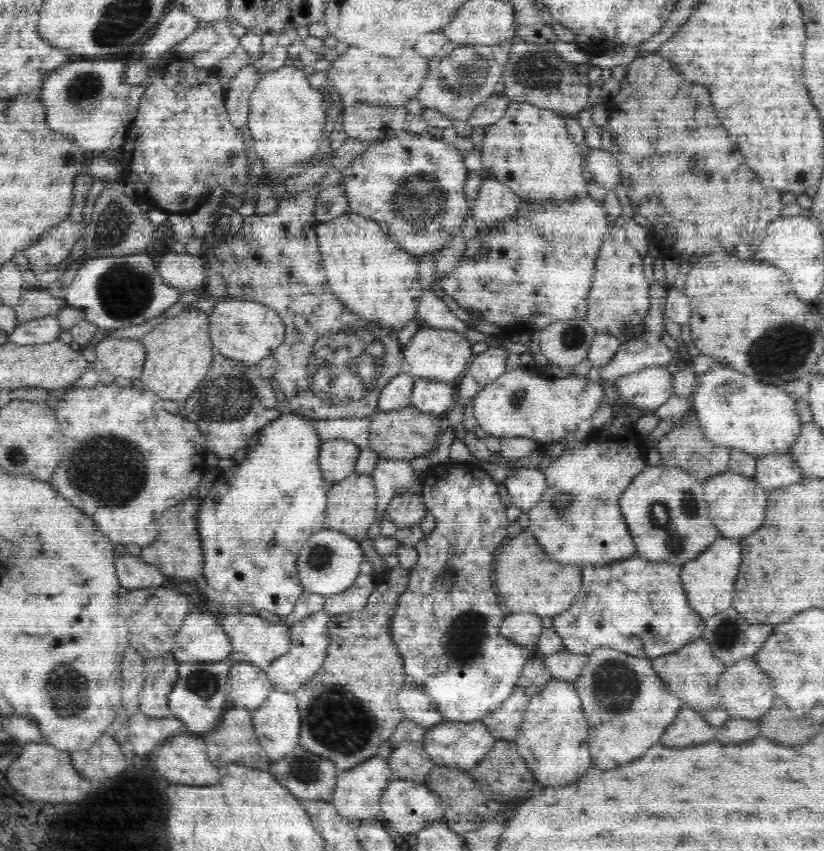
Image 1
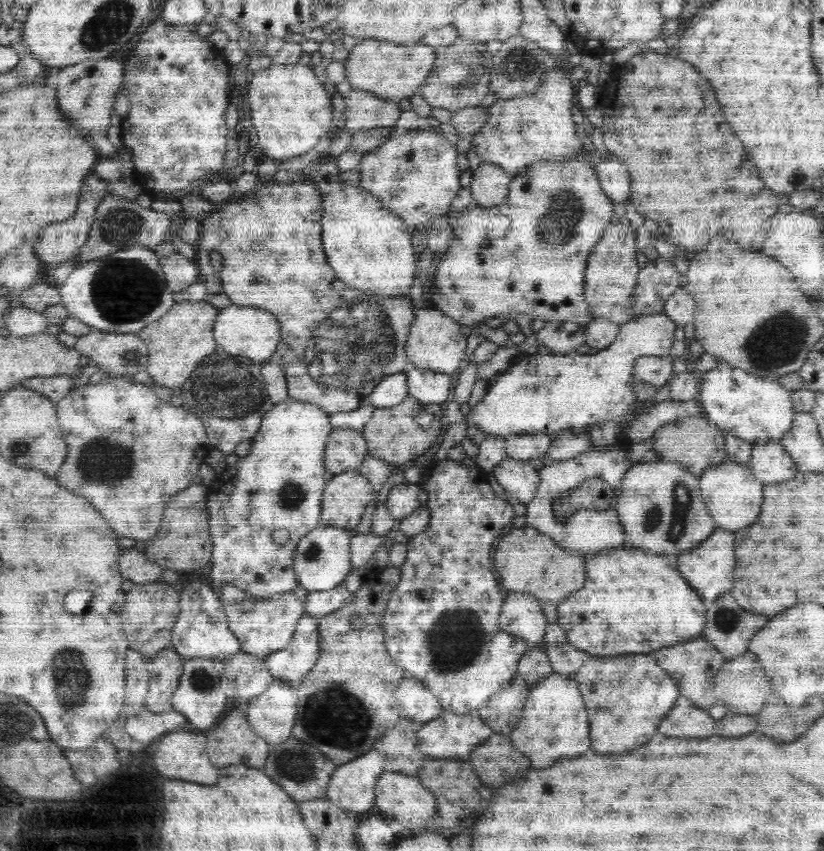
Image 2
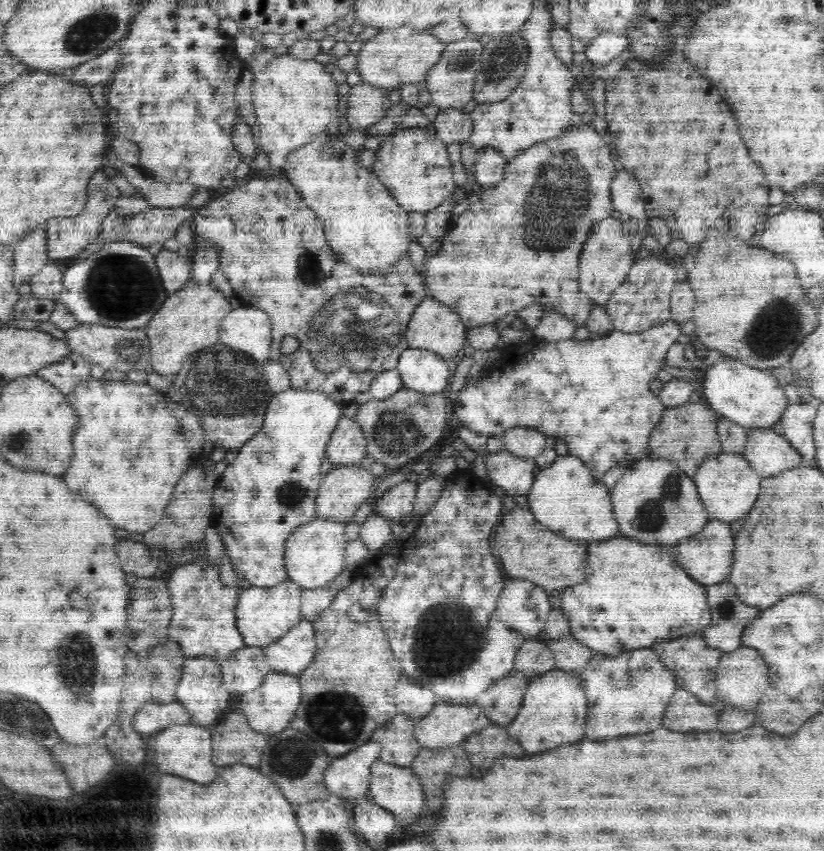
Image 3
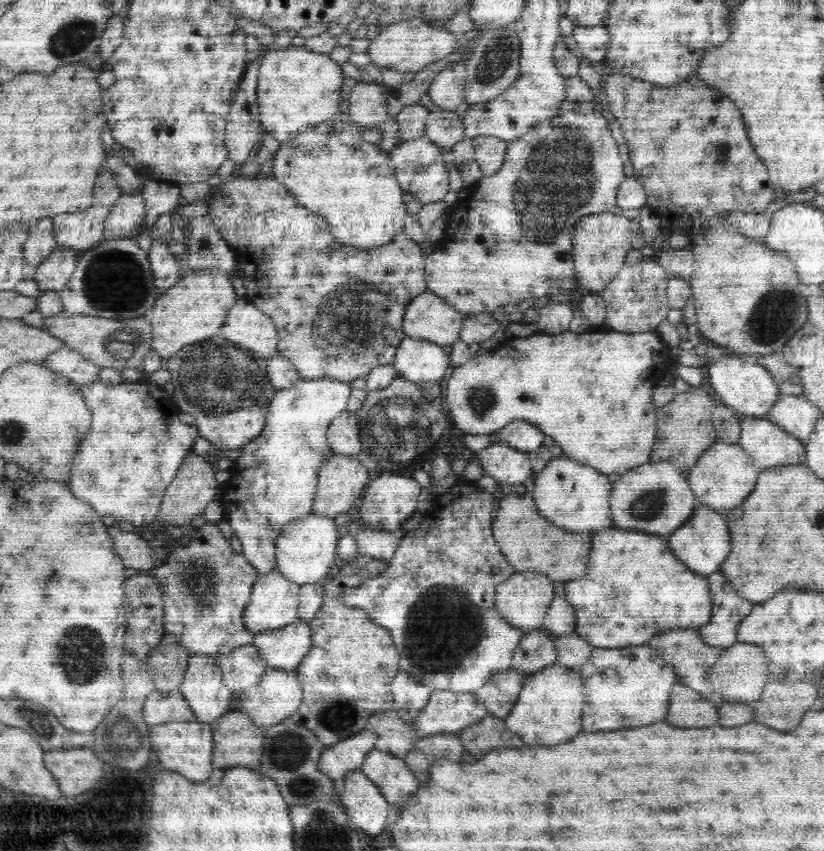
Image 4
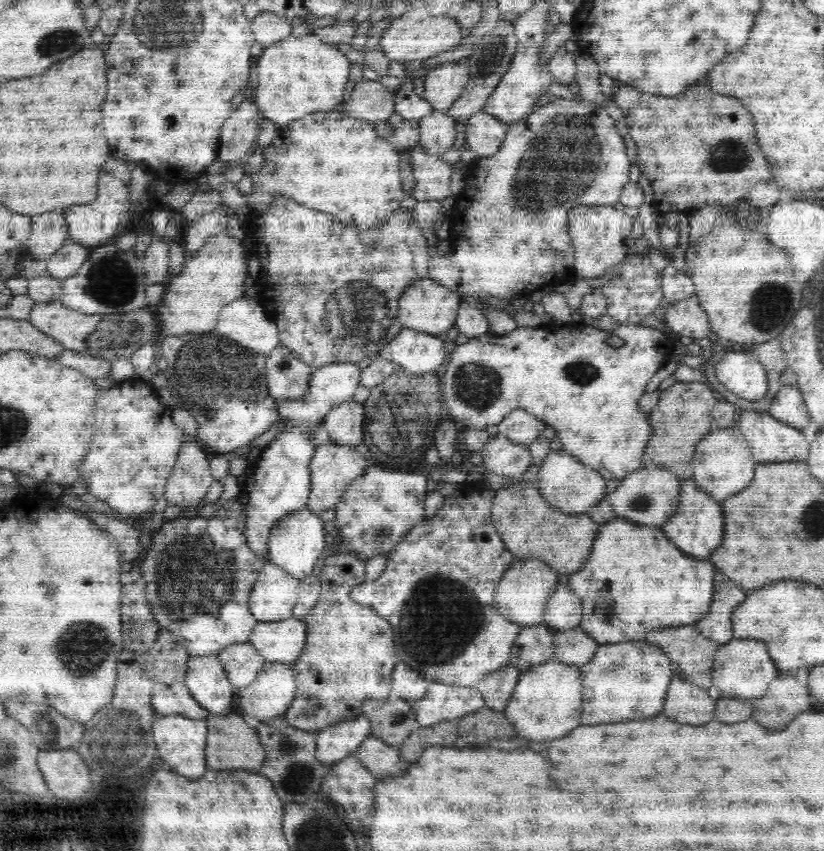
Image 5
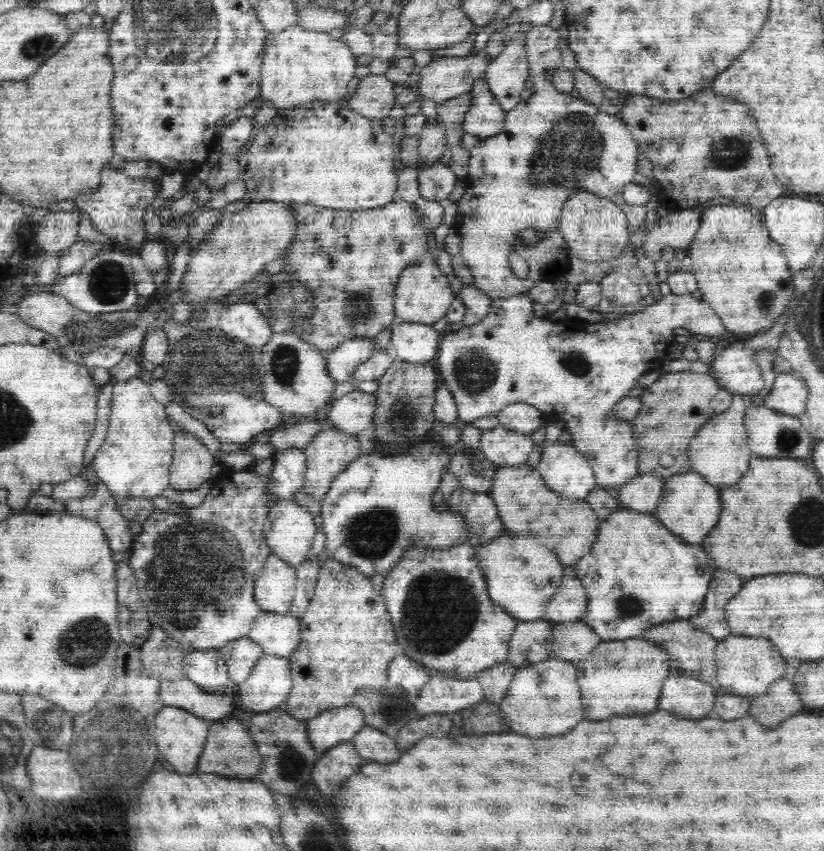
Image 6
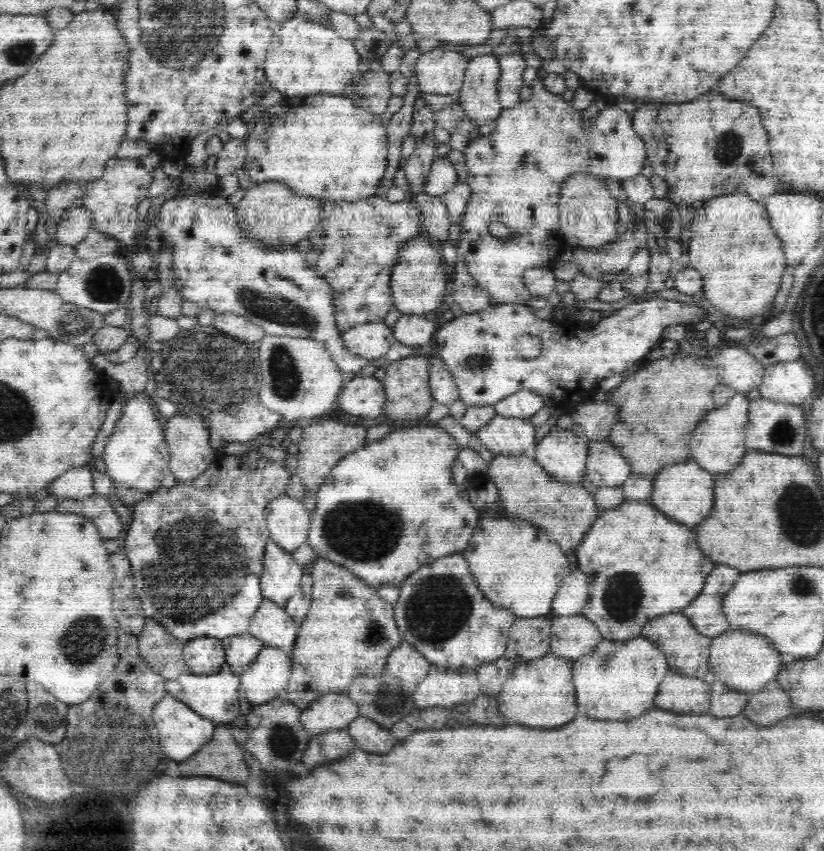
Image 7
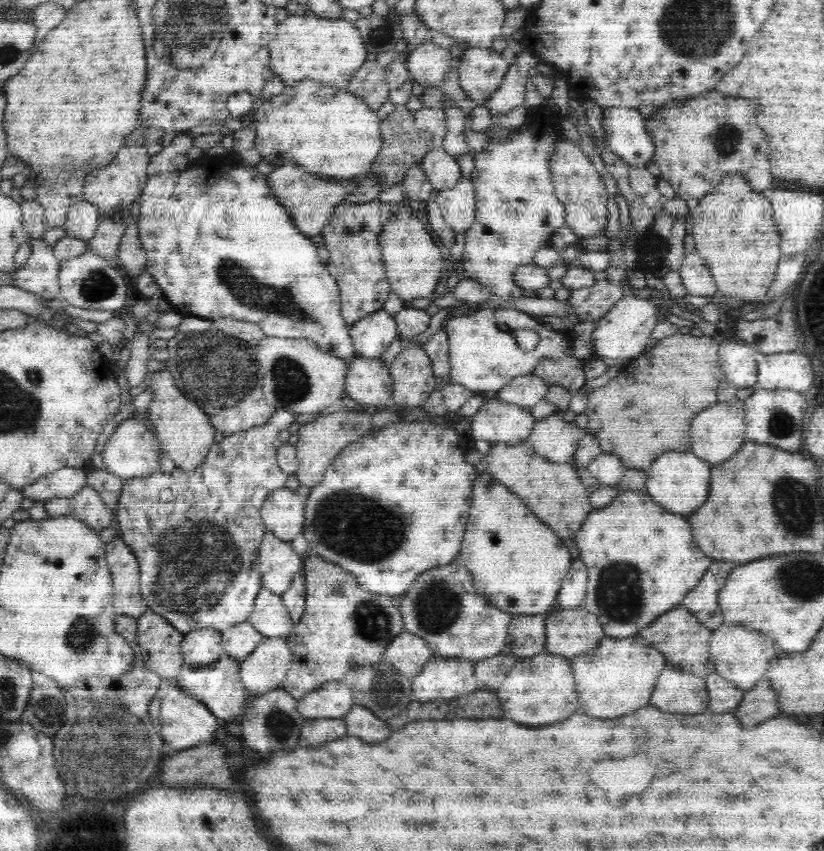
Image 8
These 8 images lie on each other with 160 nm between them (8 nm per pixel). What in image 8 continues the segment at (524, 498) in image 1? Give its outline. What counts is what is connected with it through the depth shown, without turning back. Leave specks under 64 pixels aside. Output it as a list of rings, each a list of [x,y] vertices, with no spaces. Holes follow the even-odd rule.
[[[493,397],[473,416],[471,434],[477,440],[489,443],[518,444],[526,442],[535,423],[530,409],[504,404]]]

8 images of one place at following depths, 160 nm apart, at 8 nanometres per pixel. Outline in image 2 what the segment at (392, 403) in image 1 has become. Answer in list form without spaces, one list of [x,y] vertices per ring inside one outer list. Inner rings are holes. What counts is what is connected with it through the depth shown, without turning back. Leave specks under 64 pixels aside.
[[[405,372],[394,373],[377,383],[368,402],[372,403],[375,408],[390,408],[390,406],[400,404],[408,396],[409,390]]]

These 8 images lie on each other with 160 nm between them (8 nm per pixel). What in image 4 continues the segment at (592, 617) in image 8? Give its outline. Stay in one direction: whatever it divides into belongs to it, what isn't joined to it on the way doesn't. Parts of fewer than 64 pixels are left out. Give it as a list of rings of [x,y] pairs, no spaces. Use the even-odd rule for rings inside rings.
[[[576,632],[554,637],[557,650],[556,664],[577,669],[586,662],[595,646],[590,644]]]

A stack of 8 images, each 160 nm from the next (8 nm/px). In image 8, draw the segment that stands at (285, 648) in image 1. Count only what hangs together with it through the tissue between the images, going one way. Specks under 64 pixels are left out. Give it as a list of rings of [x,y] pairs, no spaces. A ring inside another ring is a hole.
[[[266,530],[260,544],[261,583],[274,594],[284,594],[296,577],[302,576],[305,556],[296,553],[291,541],[280,540]]]

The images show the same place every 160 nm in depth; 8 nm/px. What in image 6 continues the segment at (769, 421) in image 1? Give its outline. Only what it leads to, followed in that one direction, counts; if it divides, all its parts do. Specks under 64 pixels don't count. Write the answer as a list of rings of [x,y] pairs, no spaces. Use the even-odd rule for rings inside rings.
[[[730,346],[710,362],[710,371],[720,388],[740,395],[757,395],[764,378],[753,353],[746,346]]]

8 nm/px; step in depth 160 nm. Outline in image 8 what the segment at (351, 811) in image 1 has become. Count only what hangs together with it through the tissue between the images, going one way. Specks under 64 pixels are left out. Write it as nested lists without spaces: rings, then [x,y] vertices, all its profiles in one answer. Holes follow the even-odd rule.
[[[341,680],[328,681],[300,700],[299,713],[306,718],[343,718],[355,705],[352,689]]]

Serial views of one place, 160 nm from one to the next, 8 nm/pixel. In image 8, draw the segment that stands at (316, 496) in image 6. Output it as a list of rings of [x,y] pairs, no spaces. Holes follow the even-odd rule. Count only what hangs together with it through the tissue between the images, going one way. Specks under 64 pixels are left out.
[[[339,411],[325,412],[317,418],[316,422],[299,425],[296,434],[299,439],[295,444],[297,452],[297,478],[302,485],[313,487],[322,482],[324,473],[328,466],[345,446],[352,442],[358,442],[362,436],[374,430],[371,425],[372,417],[369,413],[359,413],[358,411]]]

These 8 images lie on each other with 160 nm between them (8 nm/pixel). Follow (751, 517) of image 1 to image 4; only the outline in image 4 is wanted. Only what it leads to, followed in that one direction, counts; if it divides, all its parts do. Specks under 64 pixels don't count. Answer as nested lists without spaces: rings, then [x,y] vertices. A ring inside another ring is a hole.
[[[717,440],[708,450],[704,450],[686,477],[699,505],[709,506],[720,514],[728,514],[728,510],[740,506],[754,490],[760,473],[761,470],[739,444]]]

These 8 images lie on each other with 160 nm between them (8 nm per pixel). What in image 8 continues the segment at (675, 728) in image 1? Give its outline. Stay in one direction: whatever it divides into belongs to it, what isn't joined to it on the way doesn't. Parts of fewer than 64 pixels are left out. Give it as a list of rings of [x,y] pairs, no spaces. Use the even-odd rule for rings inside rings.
[[[668,664],[656,682],[650,704],[664,712],[700,714],[706,712],[708,698],[705,679]]]

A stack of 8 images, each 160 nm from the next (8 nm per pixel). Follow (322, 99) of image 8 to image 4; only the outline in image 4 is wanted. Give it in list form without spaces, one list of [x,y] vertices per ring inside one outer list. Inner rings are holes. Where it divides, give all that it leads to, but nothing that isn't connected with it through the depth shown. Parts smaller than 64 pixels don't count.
[[[336,117],[334,119],[328,119],[316,126],[306,126],[306,128],[301,129],[298,134],[288,140],[284,140],[279,146],[272,163],[274,163],[274,168],[272,170],[272,175],[276,182],[283,184],[283,189],[288,190],[292,193],[296,200],[302,205],[305,206],[308,210],[323,216],[328,223],[329,231],[336,237],[336,240],[343,244],[344,246],[356,246],[361,248],[374,248],[374,246],[384,246],[384,244],[390,244],[396,234],[400,234],[404,229],[404,219],[406,218],[406,205],[403,201],[404,190],[400,188],[398,184],[394,167],[391,164],[389,153],[380,148],[376,148],[375,144],[371,142],[366,142],[361,139],[361,130],[359,125],[354,122],[351,122],[347,118]]]

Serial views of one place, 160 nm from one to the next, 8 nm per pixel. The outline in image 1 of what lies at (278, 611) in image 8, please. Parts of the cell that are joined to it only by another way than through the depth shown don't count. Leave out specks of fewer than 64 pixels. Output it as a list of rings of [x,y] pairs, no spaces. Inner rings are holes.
[[[322,611],[311,614],[289,627],[289,637],[291,638],[289,651],[272,661],[268,670],[265,670],[275,688],[288,693],[298,692],[304,682],[314,677],[314,674],[322,668],[326,654],[328,654],[328,644],[330,644],[330,635],[328,635],[330,619],[330,614]]]

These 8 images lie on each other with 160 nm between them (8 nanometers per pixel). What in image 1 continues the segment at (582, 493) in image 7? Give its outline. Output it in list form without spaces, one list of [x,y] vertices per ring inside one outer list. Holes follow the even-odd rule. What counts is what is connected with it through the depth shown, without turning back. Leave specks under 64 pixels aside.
[[[528,529],[511,540],[510,544],[500,548],[500,556],[493,569],[493,580],[496,582],[494,586],[502,598],[500,601],[506,604],[504,608],[509,613],[533,612],[541,618],[555,617],[568,610],[570,604],[582,592],[582,568],[560,566],[558,562],[552,562]]]

